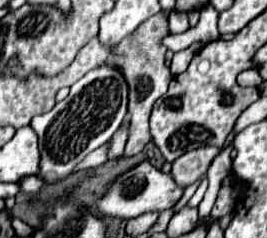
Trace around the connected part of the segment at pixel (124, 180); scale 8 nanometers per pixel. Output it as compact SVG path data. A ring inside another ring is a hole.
M143 161L141 165L137 165L135 169L127 171L125 175L121 175L105 193L103 199L97 201L99 211L107 217L119 217L119 219L133 219L141 213L147 211L163 211L163 209L171 209L183 195L183 187L177 185L171 175L155 169L153 165L149 165L149 161Z

